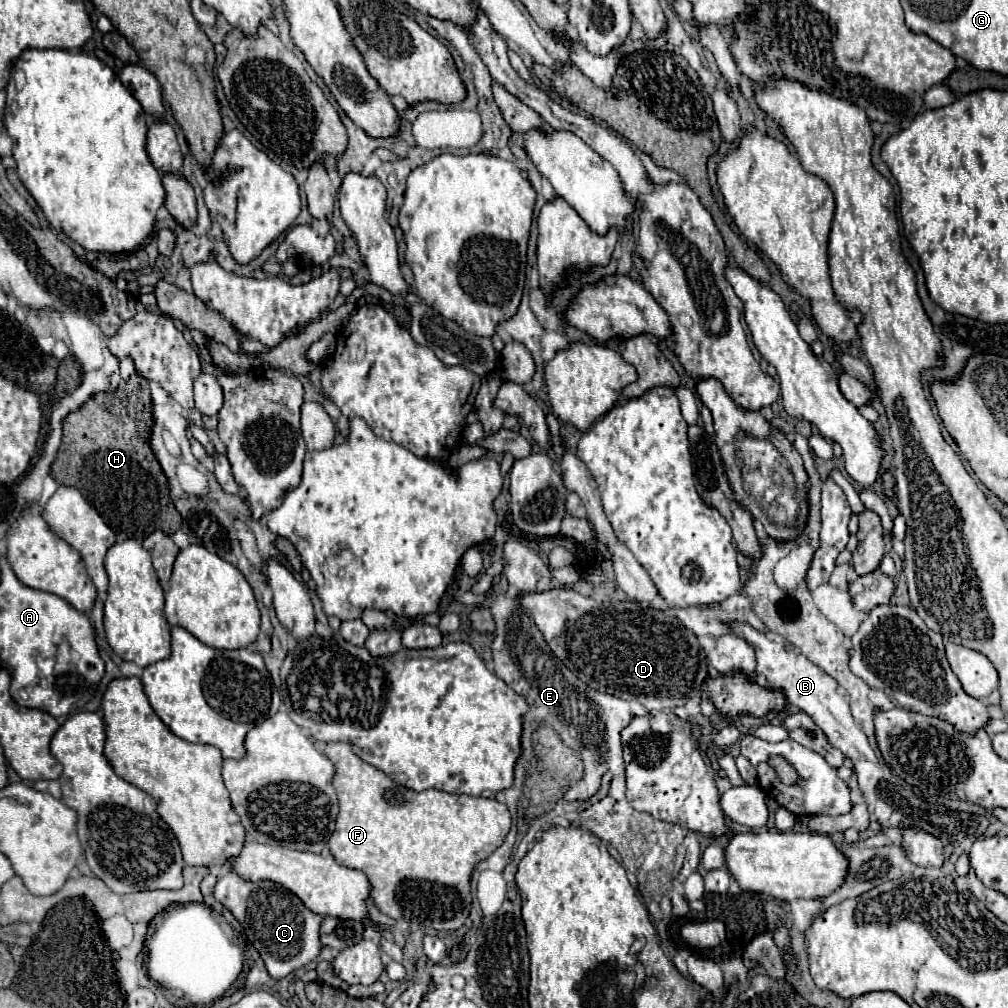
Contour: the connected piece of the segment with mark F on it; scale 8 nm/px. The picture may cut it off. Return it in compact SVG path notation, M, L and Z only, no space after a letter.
M329 742L325 746L325 756L335 766L333 786L339 798L335 832L327 842L333 858L341 866L367 874L373 888L371 900L383 914L445 932L461 928L471 910L471 872L477 862L485 860L497 846L501 846L509 832L511 816L507 806L495 798L447 794L435 788L423 792L409 790L395 784L379 768L363 762L347 742Z

